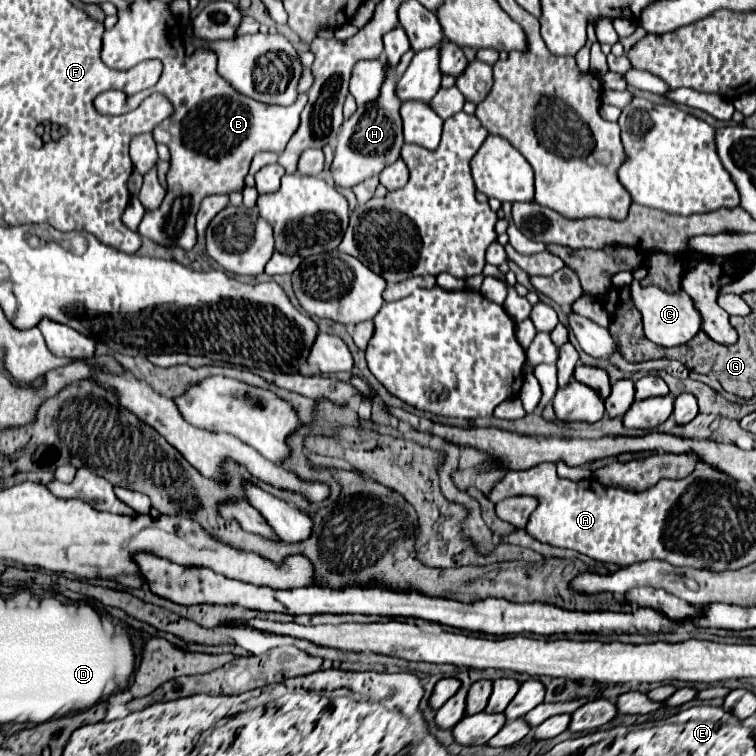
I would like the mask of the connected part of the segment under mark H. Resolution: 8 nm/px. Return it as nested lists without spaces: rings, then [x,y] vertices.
[[[387,68],[387,80],[381,88],[381,96],[367,104],[357,108],[357,112],[343,122],[339,134],[337,134],[337,148],[333,162],[329,166],[329,174],[335,186],[351,188],[353,184],[359,184],[371,176],[377,176],[385,166],[393,164],[399,158],[401,146],[403,146],[403,130],[401,130],[401,116],[399,116],[401,100],[395,94],[395,80],[391,70]]]

